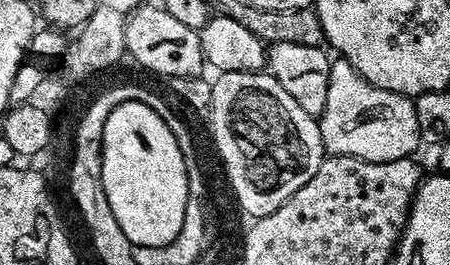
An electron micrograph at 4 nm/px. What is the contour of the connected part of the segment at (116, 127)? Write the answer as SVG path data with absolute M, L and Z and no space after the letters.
M128 104L126 106L118 106L113 108L113 112L109 112L109 120L105 120L105 128L103 129L103 187L105 188L105 196L109 200L109 208L113 212L113 216L117 220L119 230L127 237L128 243L135 246L157 246L165 242L172 242L177 232L181 232L181 220L183 219L183 203L185 201L185 179L183 176L183 153L181 148L175 145L175 137L173 132L167 130L166 124L161 121L160 115L153 112L150 106L141 106L138 104Z

